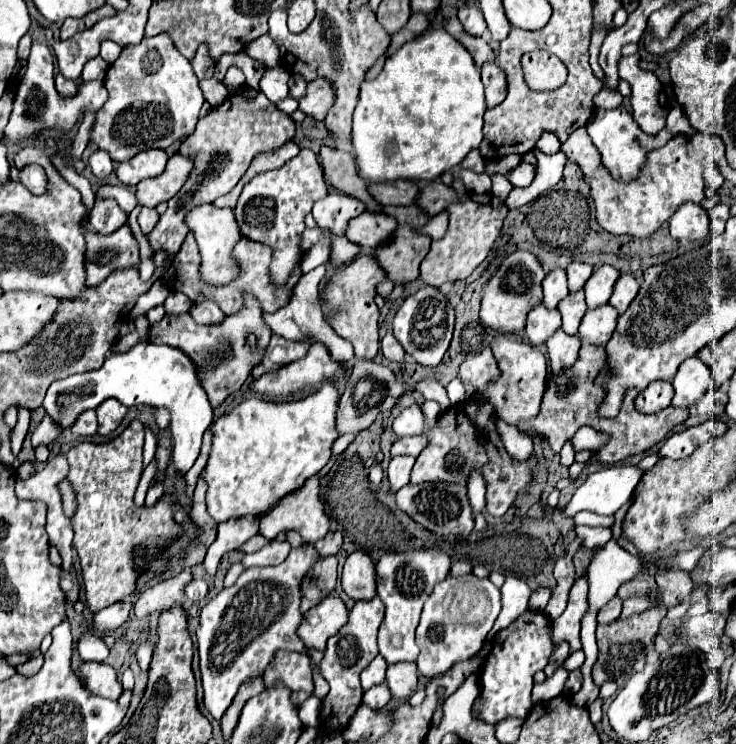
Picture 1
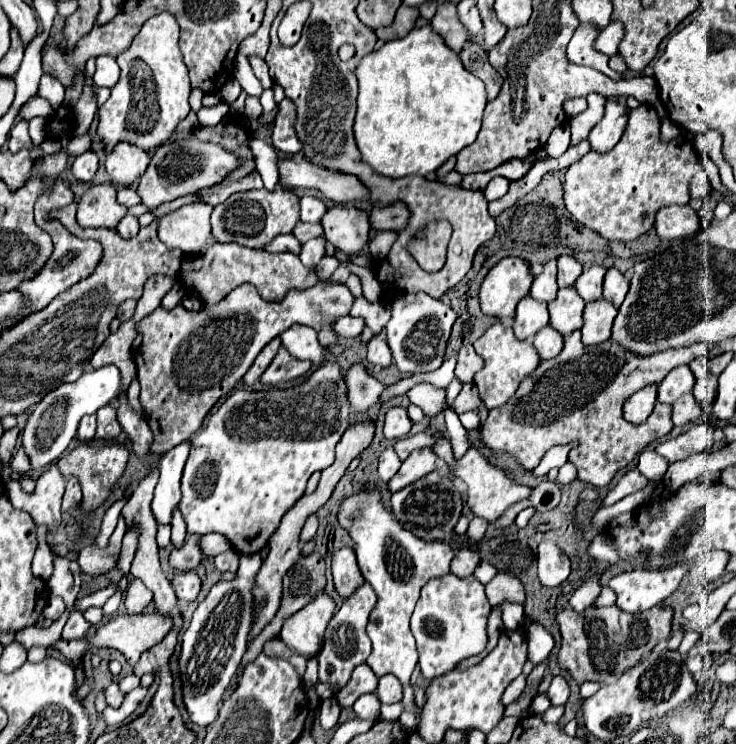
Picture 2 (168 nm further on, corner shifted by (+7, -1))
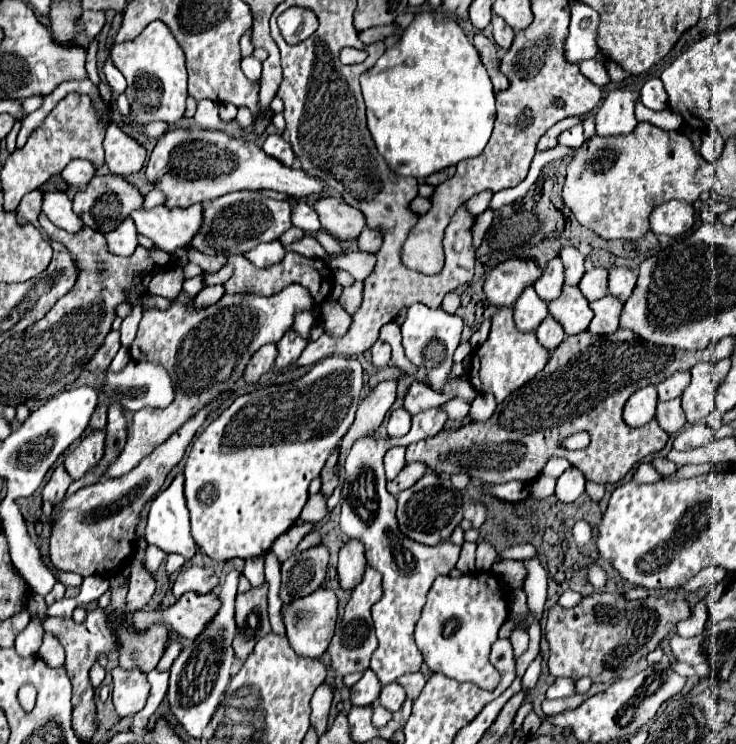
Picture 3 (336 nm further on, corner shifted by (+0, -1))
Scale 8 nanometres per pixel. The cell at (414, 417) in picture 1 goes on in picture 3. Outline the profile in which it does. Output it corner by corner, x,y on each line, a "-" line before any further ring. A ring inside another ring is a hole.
394,409
388,419
388,437
402,437
410,431
410,413
404,409

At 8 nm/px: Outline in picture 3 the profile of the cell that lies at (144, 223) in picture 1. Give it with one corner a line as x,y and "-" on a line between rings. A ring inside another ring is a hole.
130,217
124,219
124,223
120,223
114,231
106,235
106,245
112,255
120,255
120,257
130,257
136,251
138,233

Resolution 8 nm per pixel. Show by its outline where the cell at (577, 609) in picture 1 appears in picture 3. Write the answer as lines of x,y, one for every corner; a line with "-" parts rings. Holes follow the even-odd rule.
540,657
534,659
534,663
530,663
530,667
526,669
526,673
522,677
522,691
530,691
536,685
538,675
540,675
540,661
542,661

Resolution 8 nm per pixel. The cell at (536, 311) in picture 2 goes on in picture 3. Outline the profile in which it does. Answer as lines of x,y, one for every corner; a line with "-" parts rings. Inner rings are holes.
526,287
514,303
514,323
518,331
534,331
548,315
548,305
536,295
534,287

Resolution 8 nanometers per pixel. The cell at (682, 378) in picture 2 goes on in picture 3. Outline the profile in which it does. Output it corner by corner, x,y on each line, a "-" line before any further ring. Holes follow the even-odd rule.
678,371
676,375
670,375
658,385
658,401
670,401
674,397
680,397
688,383
690,383
688,371

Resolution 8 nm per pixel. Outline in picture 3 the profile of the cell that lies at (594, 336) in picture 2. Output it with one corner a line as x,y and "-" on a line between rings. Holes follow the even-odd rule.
606,295
598,301
592,301
590,303
590,309
594,311
594,319
588,327
590,333
594,335
610,335
618,329
618,319
620,319
620,313
622,313
622,303
612,297
612,295

